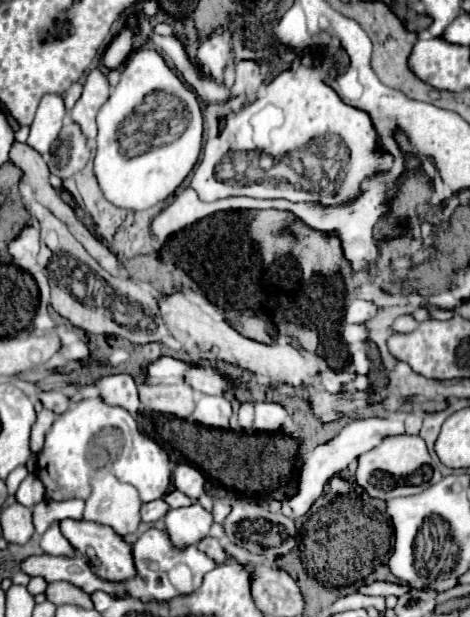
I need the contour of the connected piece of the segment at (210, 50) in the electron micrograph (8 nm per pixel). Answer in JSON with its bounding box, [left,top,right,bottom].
[197,30,231,80]

